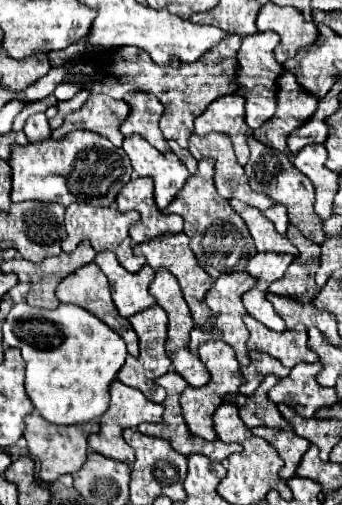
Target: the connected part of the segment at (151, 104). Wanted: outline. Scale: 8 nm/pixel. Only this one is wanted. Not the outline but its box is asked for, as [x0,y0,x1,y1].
[121,92,169,152]

